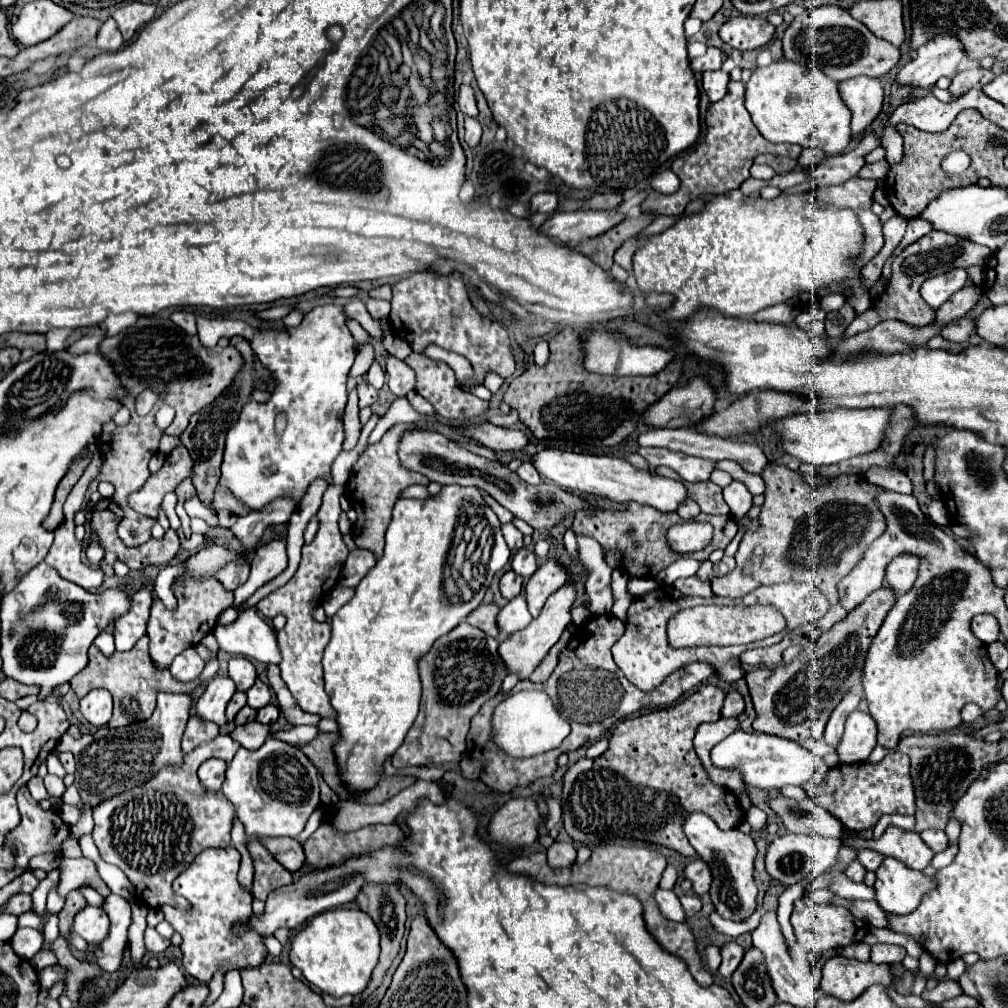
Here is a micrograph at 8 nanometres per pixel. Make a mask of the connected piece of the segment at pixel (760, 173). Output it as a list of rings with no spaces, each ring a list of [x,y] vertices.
[[[753,165],[751,167],[751,177],[755,177],[755,179],[769,181],[773,175],[775,175],[775,171],[769,165]]]

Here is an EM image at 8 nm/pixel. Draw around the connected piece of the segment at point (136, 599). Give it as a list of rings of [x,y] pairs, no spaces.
[[[147,585],[145,589],[137,591],[133,595],[133,607],[131,613],[125,613],[123,617],[119,617],[119,621],[115,621],[115,647],[117,651],[129,651],[135,647],[135,643],[145,635],[147,629],[147,621],[151,615],[151,585]]]

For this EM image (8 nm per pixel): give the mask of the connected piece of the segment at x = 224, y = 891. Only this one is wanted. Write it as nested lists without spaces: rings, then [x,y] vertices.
[[[235,847],[205,849],[173,881],[173,893],[183,895],[187,901],[191,901],[193,909],[189,913],[183,913],[171,905],[161,905],[165,919],[183,937],[181,943],[183,969],[191,977],[205,983],[209,983],[217,967],[223,967],[225,971],[257,967],[263,963],[267,955],[261,937],[255,937],[255,933],[245,933],[243,937],[231,937],[231,925],[235,921],[245,921],[245,917],[251,917],[251,901],[253,901],[253,895],[247,889],[243,889],[237,881],[239,861],[241,855]]]

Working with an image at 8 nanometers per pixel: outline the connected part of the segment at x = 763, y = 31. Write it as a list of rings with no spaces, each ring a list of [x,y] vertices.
[[[733,17],[723,23],[719,37],[723,43],[729,43],[733,49],[749,51],[759,49],[771,41],[775,27],[769,25],[763,17]]]

